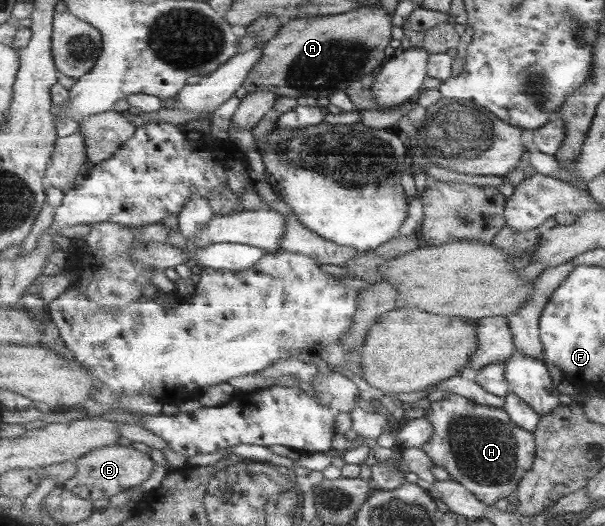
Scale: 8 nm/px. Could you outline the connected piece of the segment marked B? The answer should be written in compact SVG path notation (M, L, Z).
M120 444L101 447L83 455L77 461L78 473L65 484L69 491L82 499L96 501L99 499L110 499L118 493L126 492L130 487L142 485L150 479L155 470L155 461L151 455L146 455L138 449L124 447Z

